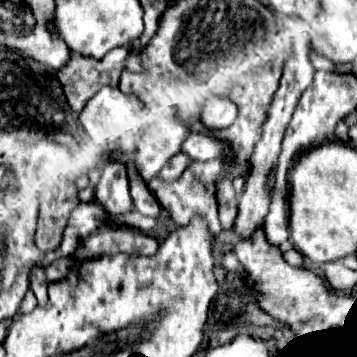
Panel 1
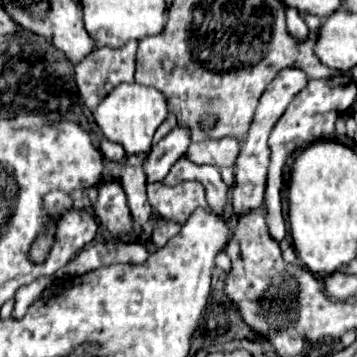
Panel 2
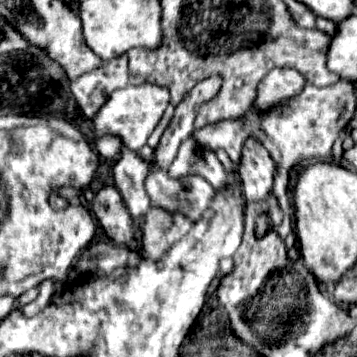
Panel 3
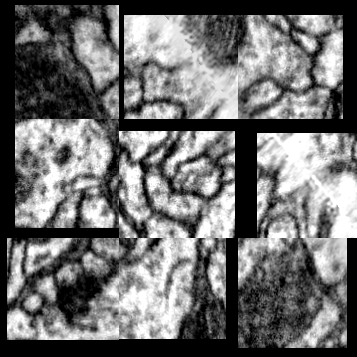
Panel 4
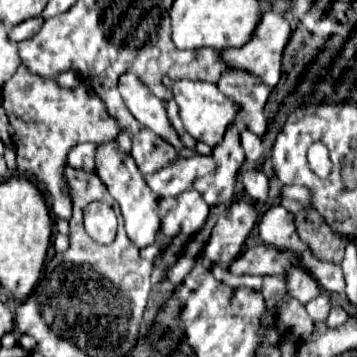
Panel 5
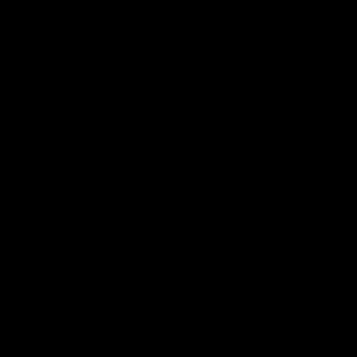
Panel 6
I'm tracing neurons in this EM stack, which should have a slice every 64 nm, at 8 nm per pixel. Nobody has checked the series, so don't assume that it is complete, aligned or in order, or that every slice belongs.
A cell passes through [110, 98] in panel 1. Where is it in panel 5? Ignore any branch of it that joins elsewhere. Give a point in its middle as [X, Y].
[205, 113]

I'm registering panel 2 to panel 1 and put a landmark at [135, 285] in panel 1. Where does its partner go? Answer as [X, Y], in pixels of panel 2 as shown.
[126, 292]

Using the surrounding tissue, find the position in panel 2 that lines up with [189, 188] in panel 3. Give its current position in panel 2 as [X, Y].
[185, 190]

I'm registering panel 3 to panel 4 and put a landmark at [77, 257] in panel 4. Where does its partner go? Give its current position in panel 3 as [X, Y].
[65, 274]

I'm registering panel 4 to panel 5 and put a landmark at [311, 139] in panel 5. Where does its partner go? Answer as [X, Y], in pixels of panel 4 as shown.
[70, 136]

